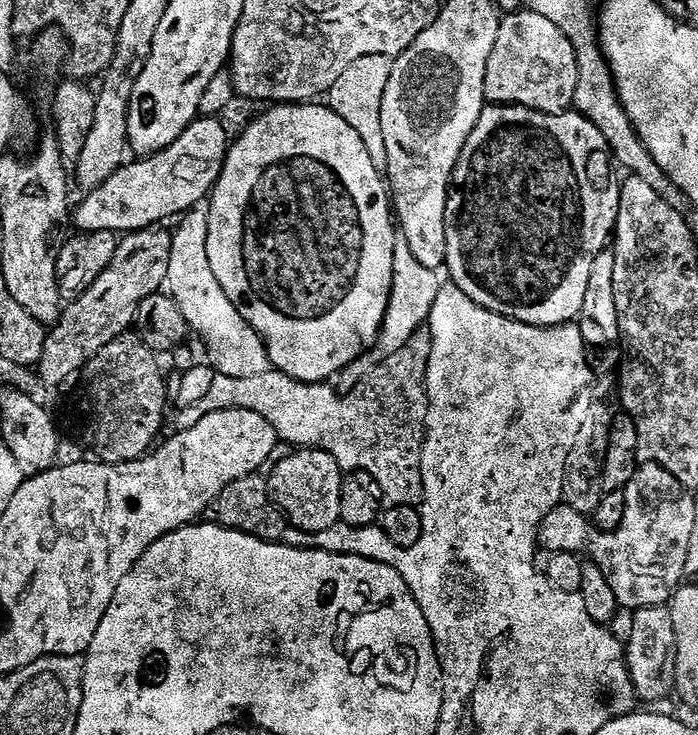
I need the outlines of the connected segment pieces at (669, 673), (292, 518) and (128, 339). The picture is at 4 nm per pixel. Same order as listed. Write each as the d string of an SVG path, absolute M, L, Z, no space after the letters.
M671 607L638 608L631 613L632 629L626 636L626 659L628 673L637 697L645 705L652 706L655 700L664 700L673 695L676 686L676 631Z
M302 448L289 452L292 453L285 460L276 460L271 465L273 476L266 480L266 484L272 501L288 517L291 527L301 528L304 532L330 530L330 526L341 521L342 482L345 473L328 452L317 448Z
M125 334L108 346L103 346L85 365L82 379L88 387L86 403L100 410L98 443L93 447L101 463L125 464L136 461L140 452L148 454L157 443L156 438L167 419L162 408L170 402L160 360L161 357L152 352L139 335Z

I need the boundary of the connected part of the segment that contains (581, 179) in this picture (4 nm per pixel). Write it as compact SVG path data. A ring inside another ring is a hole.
M488 106L478 118L474 130L470 130L470 138L466 138L466 146L462 146L462 158L465 159L462 175L457 174L452 178L446 208L446 272L452 275L449 276L451 283L478 306L535 328L558 328L561 324L573 323L579 317L582 302L586 302L586 285L590 283L590 269L594 266L594 258L598 258L598 254L609 247L610 237L616 231L620 205L621 181L616 180L612 173L614 161L606 138L602 138L602 130L598 130L594 122L590 122L575 110L563 112L560 116L548 116L544 112L535 112L533 108Z

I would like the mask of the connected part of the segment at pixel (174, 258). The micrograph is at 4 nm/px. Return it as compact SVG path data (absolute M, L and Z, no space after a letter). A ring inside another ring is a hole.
M190 211L179 223L172 234L166 288L185 316L189 329L204 339L210 364L219 375L230 378L254 378L257 374L273 371L264 339L250 326L250 322L246 322L246 318L242 318L242 314L238 314L230 298L226 298L226 290L222 290L218 278L214 278L214 270L210 270L210 254L206 254L207 211Z

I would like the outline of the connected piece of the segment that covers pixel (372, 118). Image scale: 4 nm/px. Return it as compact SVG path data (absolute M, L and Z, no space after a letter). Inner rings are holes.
M371 56L370 58L358 58L353 62L350 70L334 82L326 97L327 107L346 122L362 138L362 146L370 154L370 162L378 169L387 169L386 162L386 137L382 134L382 94L386 94L386 82L390 82L390 70L392 69L393 57Z

